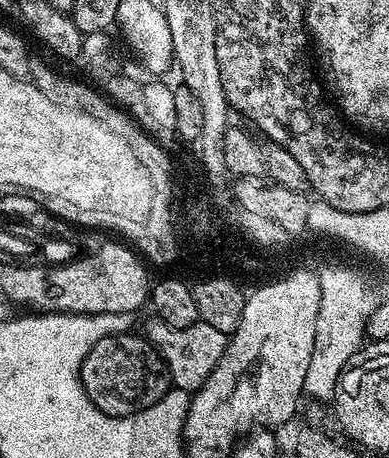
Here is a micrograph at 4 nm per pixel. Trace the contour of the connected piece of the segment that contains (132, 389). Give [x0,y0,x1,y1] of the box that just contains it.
[80,334,172,417]

